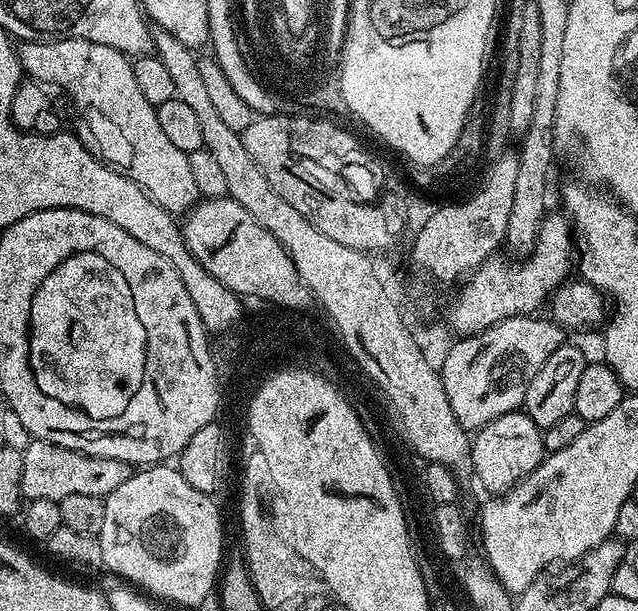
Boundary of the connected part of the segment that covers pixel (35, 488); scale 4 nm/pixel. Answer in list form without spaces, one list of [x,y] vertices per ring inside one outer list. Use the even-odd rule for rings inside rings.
[[[31,439],[30,445],[21,449],[23,472],[20,474],[19,490],[27,501],[63,500],[68,494],[92,494],[105,497],[116,490],[132,475],[131,465],[116,458],[89,456],[76,450],[56,446],[52,442]]]

